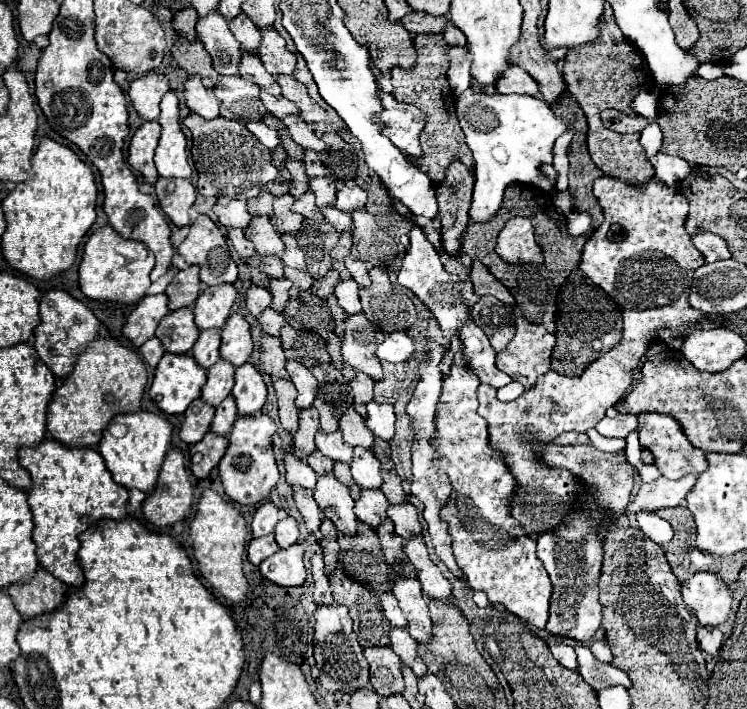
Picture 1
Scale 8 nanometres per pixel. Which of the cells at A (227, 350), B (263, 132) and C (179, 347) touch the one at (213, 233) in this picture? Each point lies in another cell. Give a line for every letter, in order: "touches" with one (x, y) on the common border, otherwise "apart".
A: apart
B: apart
C: apart

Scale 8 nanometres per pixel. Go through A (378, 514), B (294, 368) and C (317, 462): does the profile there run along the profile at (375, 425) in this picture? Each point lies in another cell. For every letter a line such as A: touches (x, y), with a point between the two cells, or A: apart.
A: apart
B: apart
C: apart

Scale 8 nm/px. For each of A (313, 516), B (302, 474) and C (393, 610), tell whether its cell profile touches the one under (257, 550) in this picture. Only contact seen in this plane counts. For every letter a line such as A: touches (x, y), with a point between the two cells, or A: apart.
A: apart
B: apart
C: apart

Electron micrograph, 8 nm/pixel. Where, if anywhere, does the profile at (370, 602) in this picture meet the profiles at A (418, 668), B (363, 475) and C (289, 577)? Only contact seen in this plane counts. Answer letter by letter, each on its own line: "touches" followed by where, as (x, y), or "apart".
A: touches (389, 637)
B: apart
C: apart

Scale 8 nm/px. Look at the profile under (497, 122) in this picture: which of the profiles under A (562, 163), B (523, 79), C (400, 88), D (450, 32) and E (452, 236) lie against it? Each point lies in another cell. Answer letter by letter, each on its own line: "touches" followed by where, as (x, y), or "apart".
A: touches (553, 154)
B: touches (517, 94)
C: touches (455, 111)
D: touches (458, 48)
E: touches (471, 197)

